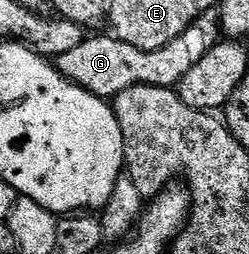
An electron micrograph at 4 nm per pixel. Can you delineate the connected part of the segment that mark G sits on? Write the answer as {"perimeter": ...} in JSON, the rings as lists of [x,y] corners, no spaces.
{"perimeter":[[[203,16],[197,23],[189,26],[176,40],[169,42],[164,48],[141,50],[132,48],[132,44],[124,44],[116,37],[98,38],[102,36],[83,37],[81,44],[64,56],[56,59],[61,74],[80,88],[92,92],[97,98],[113,100],[120,92],[133,86],[168,86],[177,87],[178,81],[188,74],[189,69],[200,64],[204,52],[214,47],[219,41],[220,26],[213,17]]]}

